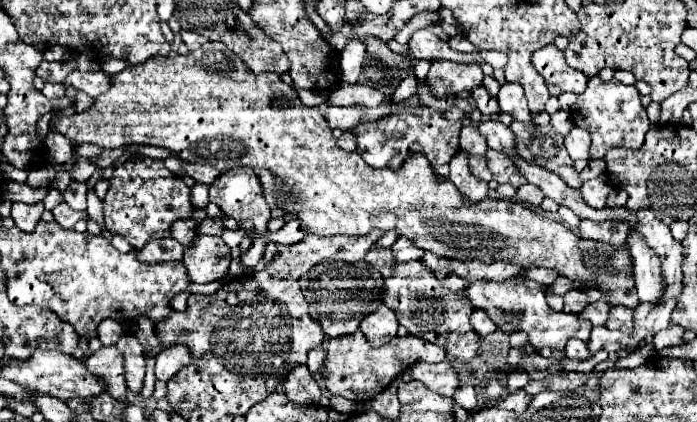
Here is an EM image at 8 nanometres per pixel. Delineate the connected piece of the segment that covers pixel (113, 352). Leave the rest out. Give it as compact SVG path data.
M101 347L99 351L91 353L85 359L85 365L87 369L91 369L91 373L99 373L99 377L107 377L107 393L117 401L125 403L127 385L123 371L123 355L117 347Z

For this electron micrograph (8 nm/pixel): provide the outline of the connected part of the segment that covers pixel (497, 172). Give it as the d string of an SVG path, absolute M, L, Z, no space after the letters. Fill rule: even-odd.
M489 149L485 157L487 157L489 169L493 171L493 179L497 183L509 183L513 187L521 187L521 185L528 183L523 175L519 175L519 171L515 169L513 161L505 153L499 153L499 151Z

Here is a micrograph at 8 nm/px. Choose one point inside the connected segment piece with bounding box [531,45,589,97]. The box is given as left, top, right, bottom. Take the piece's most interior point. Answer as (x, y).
(550, 64)

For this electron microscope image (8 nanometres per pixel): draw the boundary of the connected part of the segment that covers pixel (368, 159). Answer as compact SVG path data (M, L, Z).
M415 107L415 109L405 109L403 113L387 117L387 119L359 123L359 125L351 127L351 133L355 135L359 155L371 167L399 169L411 153L421 153L427 157L431 169L435 169L433 173L435 175L439 173L439 177L447 179L449 161L459 151L459 131L463 127L463 123L461 123L463 117L465 117L465 113L461 109L435 111L429 107Z

